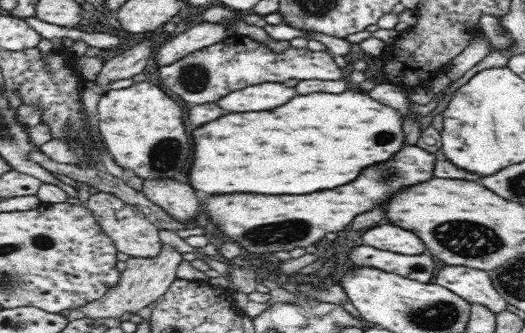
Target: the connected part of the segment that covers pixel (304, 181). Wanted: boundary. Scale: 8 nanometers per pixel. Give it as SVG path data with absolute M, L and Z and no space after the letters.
M343 91L339 95L335 93L309 93L309 95L299 95L293 97L289 103L275 107L271 111L263 111L263 113L231 113L221 117L219 121L211 121L209 125L203 125L199 129L193 131L193 139L195 139L195 157L193 157L193 167L189 171L189 181L195 190L205 192L211 195L221 195L221 193L263 193L263 195L305 195L305 193L315 193L315 191L323 191L323 189L335 189L339 185L351 183L355 177L359 177L359 173L371 165L377 163L385 163L389 161L399 149L407 145L405 142L405 134L403 133L403 117L400 113L385 105L379 103L375 99L371 99L369 95L361 93L361 91Z

